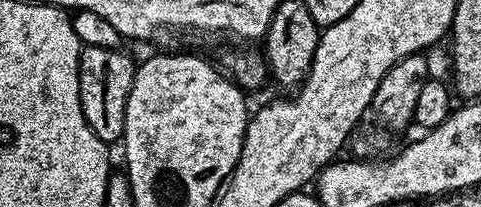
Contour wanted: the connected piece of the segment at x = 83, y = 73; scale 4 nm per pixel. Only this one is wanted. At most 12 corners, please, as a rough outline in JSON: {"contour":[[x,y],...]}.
{"contour":[[83,46],[82,115],[119,142],[137,62],[120,49]]}

